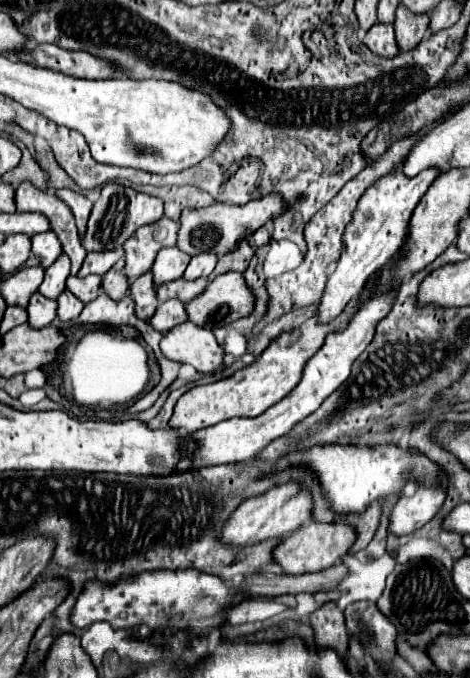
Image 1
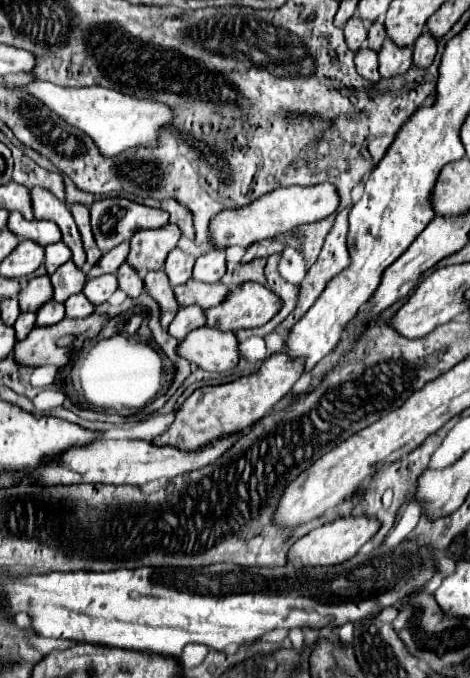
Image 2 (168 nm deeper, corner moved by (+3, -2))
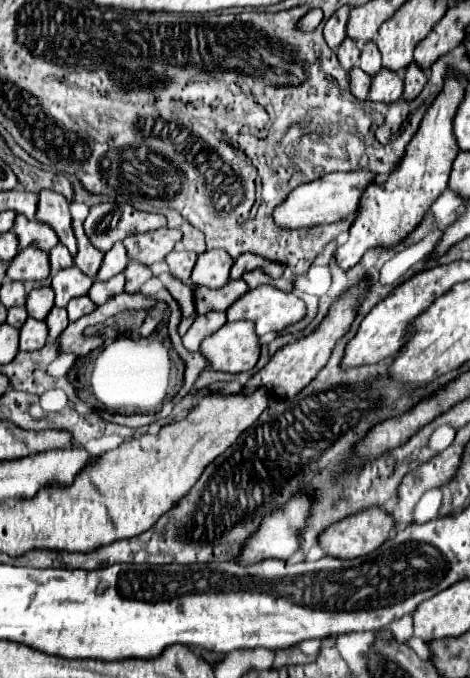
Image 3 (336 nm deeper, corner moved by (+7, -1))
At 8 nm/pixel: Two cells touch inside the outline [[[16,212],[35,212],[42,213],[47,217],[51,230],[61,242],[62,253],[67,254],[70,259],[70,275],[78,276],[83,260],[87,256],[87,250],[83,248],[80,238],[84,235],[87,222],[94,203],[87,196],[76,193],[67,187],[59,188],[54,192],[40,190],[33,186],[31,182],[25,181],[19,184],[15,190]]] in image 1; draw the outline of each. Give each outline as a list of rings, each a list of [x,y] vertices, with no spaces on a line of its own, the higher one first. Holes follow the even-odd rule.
[[[31,182],[19,184],[15,190],[16,212],[42,213],[47,217],[51,230],[61,242],[62,253],[70,259],[70,275],[78,276],[87,250],[83,248],[73,212],[65,202],[48,190],[40,190]]]
[[[67,187],[54,190],[54,194],[58,195],[73,212],[78,233],[82,237],[85,233],[87,222],[94,203],[87,196],[76,193]]]

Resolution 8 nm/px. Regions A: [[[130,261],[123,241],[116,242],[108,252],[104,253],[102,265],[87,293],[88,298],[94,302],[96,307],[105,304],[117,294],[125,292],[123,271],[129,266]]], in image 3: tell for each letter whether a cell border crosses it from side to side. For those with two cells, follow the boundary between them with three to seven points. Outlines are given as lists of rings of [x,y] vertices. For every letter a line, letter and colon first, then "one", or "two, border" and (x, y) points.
A: two, border (122, 273), (117, 273), (107, 280), (93, 281)

